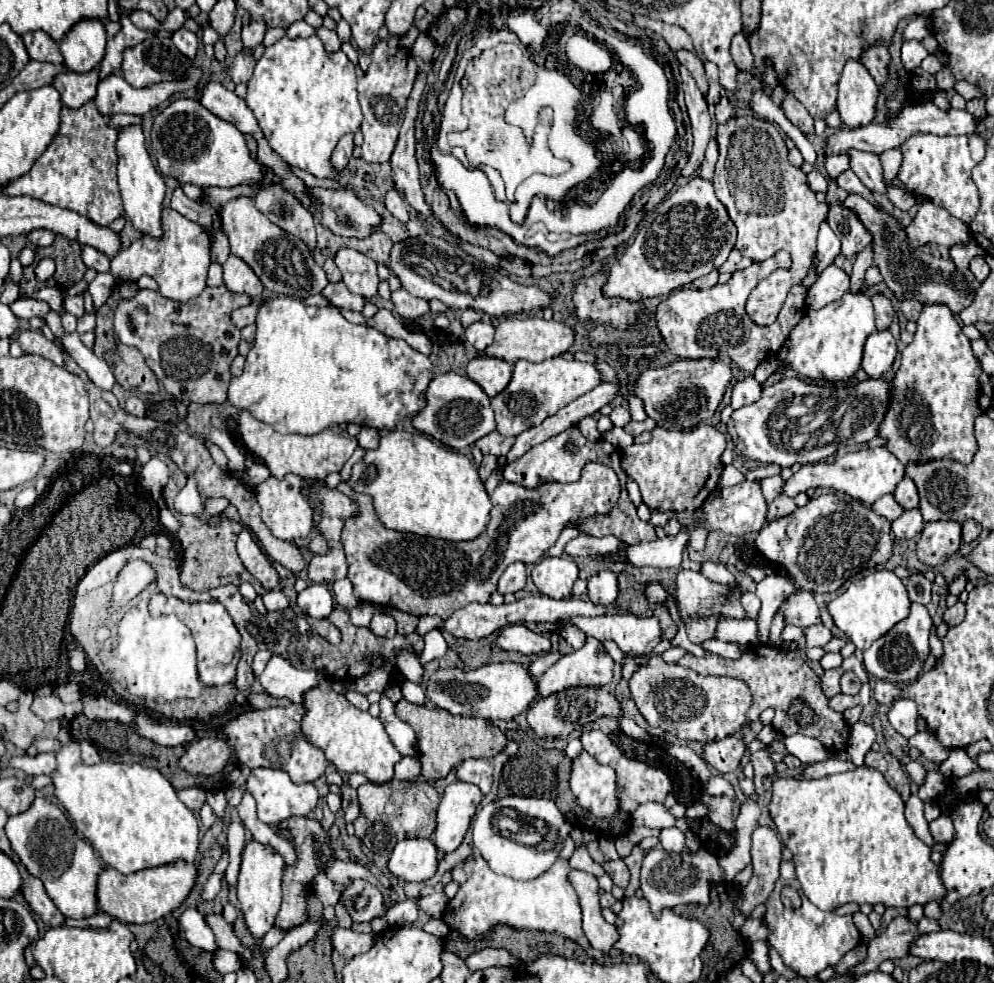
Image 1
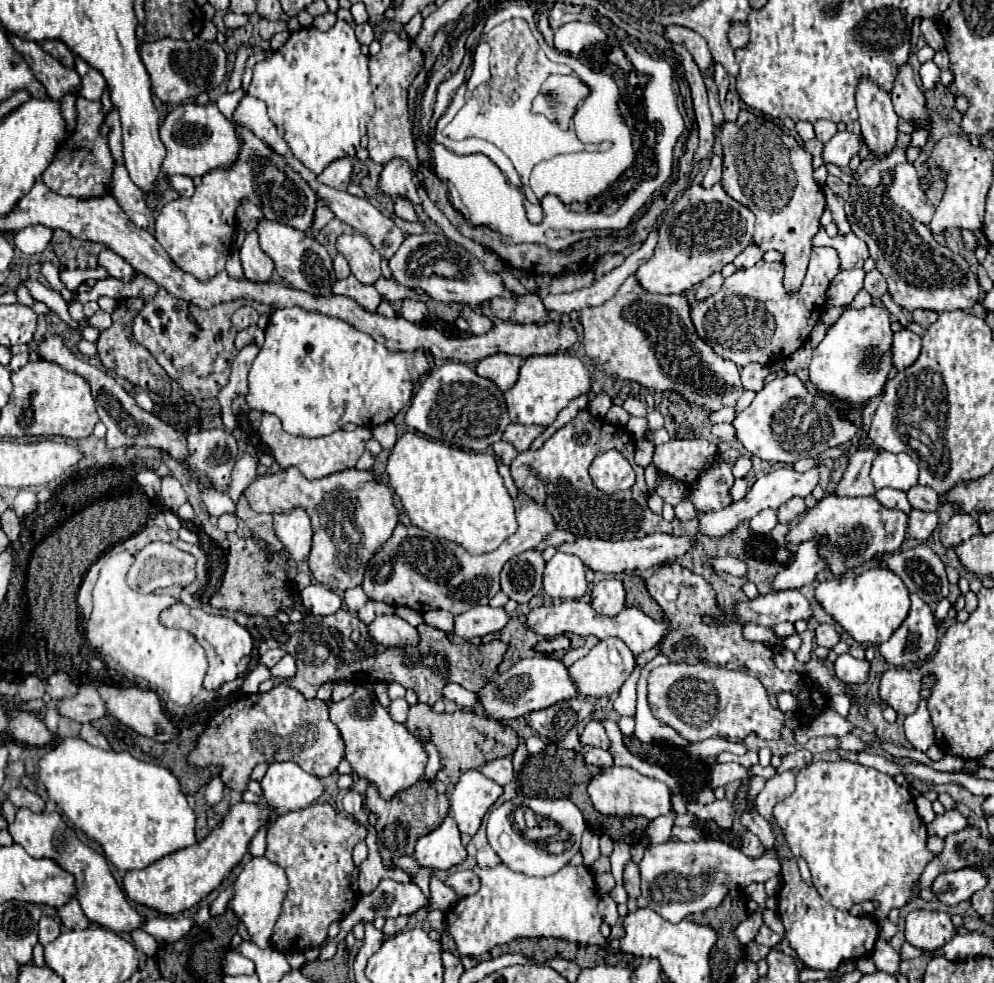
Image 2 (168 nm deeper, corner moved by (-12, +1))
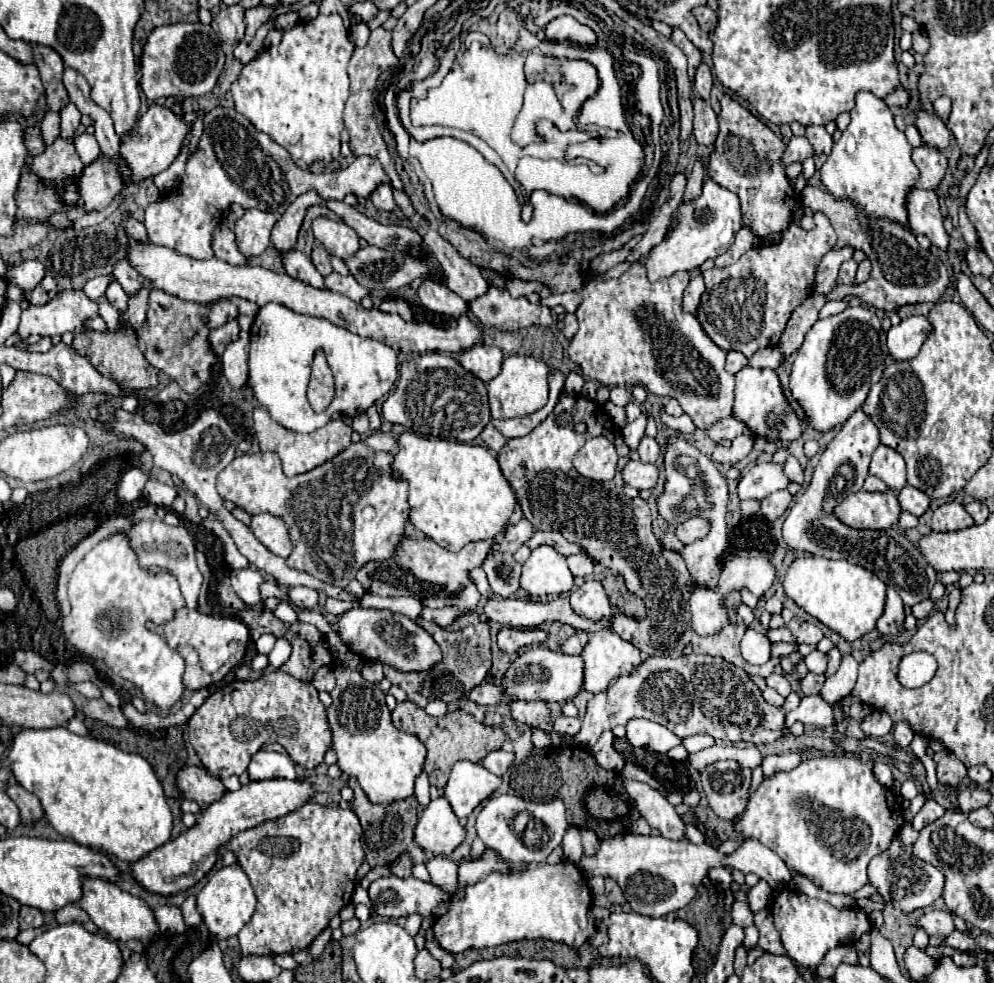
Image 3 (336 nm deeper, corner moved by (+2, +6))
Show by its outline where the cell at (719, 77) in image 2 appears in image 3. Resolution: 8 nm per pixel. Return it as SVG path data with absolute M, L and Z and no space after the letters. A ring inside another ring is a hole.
M701 64L701 66L697 68L695 82L693 82L693 96L703 98L703 100L709 100L711 86L713 86L713 76L711 76L711 70L709 70L709 66L707 66L707 64Z

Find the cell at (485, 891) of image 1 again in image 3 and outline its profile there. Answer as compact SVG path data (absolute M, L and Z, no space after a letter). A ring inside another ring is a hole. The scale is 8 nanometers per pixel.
M571 862L555 866L535 864L511 874L493 872L475 886L467 886L465 898L451 904L449 912L435 920L433 932L441 948L457 954L469 948L489 948L515 940L553 940L579 948L587 942L587 914L591 892L579 868Z

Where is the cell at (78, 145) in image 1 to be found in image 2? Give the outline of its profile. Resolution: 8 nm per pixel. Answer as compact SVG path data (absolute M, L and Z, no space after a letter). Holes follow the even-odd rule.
M77 97L75 109L77 109L77 125L73 129L73 135L69 135L63 141L55 159L41 175L41 181L51 191L63 197L103 197L113 189L111 173L115 169L115 159L109 151L107 135L101 133L101 125L105 117L101 109L101 101L87 101L85 97Z

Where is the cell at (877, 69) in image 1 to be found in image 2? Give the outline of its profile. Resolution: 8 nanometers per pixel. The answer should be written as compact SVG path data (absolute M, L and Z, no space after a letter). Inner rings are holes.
M909 63L899 67L899 73L895 75L895 85L891 89L891 99L895 105L895 113L903 119L913 119L921 125L919 131L911 135L911 147L923 149L927 145L927 137L931 131L929 113L925 109L925 97L915 85L913 69Z

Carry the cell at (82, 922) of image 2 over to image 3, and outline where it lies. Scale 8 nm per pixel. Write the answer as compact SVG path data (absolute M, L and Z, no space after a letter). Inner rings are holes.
M67 904L65 908L55 912L55 918L59 924L67 924L67 922L79 922L87 932L99 932L99 928L91 922L91 918L87 916L85 910L77 908L75 904Z

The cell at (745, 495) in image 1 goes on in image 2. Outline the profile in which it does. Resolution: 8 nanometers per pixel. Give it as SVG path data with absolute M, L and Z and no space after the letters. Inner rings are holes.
M765 509L765 511L757 513L755 517L751 517L751 521L749 521L751 531L753 533L763 533L763 535L771 533L775 525L777 525L777 511L775 509Z

